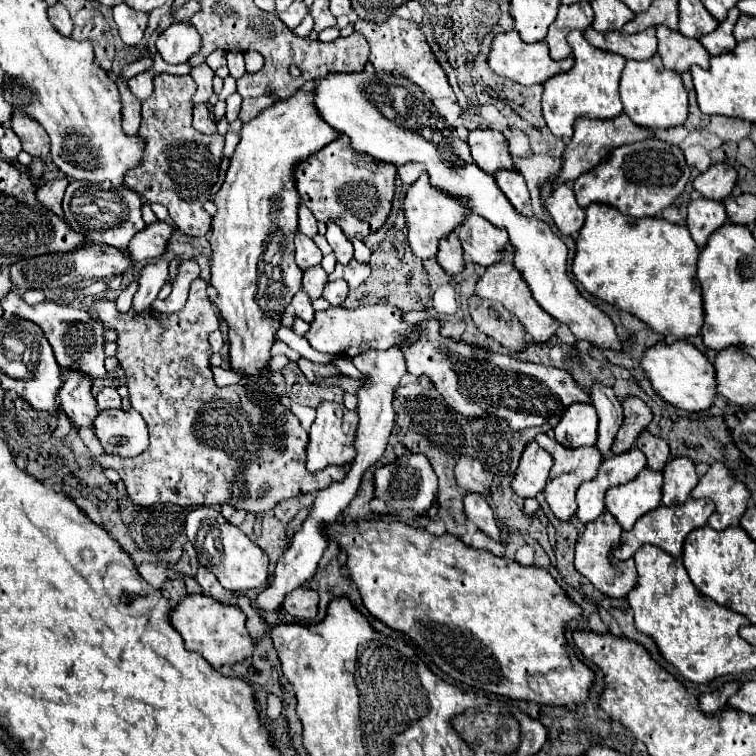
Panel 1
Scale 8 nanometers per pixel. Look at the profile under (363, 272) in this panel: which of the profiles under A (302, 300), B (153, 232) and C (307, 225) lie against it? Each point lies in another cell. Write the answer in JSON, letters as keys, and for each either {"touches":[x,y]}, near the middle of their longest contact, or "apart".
{"A":"apart","B":"apart","C":"apart"}

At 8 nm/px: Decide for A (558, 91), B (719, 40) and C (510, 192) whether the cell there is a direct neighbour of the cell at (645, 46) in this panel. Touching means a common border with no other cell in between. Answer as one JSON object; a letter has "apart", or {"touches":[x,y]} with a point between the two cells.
{"A":{"touches":[603,49]},"B":"apart","C":"apart"}

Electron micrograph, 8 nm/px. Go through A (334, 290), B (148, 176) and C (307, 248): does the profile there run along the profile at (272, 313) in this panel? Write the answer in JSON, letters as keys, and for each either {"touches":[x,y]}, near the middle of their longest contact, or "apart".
{"A":"apart","B":{"touches":[211,227]},"C":{"touches":[293,254]}}

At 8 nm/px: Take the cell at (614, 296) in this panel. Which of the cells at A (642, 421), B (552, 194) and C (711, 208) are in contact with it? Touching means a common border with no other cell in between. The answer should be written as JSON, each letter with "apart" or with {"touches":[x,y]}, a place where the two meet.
{"A":"apart","B":{"touches":[584,220]},"C":{"touches":[692,237]}}

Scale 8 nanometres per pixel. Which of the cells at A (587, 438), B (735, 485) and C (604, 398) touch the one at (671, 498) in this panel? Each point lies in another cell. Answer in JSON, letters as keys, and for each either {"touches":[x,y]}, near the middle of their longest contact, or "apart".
{"A":"apart","B":{"touches":[693,488]},"C":"apart"}

